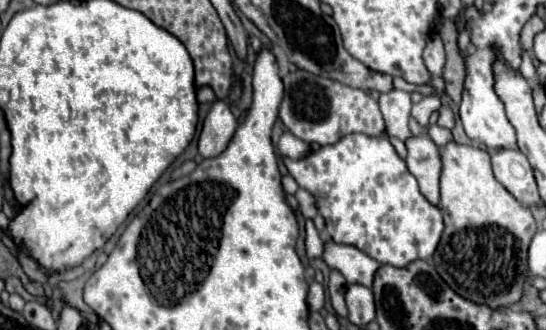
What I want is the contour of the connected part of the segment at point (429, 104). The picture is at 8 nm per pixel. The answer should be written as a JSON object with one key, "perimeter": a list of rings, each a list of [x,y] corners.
{"perimeter":[[[430,95],[430,97],[424,97],[420,103],[416,103],[416,105],[412,107],[412,117],[414,117],[422,127],[426,127],[430,115],[432,115],[434,111],[438,111],[438,109],[440,109],[440,99],[434,97],[434,95]]]}

